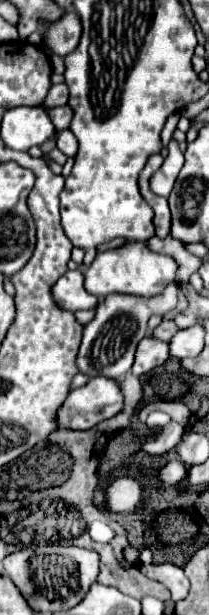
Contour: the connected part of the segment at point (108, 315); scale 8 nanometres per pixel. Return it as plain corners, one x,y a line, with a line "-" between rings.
172,282
164,294
154,298
142,296
124,296
124,294
110,294
98,302
94,308
94,318
84,324
82,342
76,356
78,372
86,374
88,378
96,376
112,376
112,380
120,380
134,362
136,344
146,336
146,322
152,314
166,314
176,306
176,284

